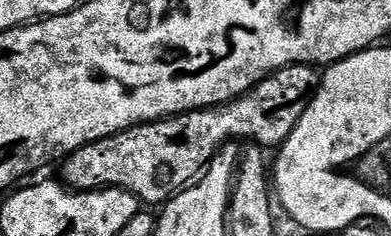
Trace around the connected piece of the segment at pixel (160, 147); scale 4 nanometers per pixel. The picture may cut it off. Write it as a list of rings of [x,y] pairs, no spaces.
[[[293,64],[280,68],[245,97],[227,105],[193,109],[176,117],[134,125],[123,133],[80,147],[61,162],[61,180],[74,191],[123,189],[139,202],[161,207],[197,181],[218,150],[231,139],[238,139],[234,137],[251,136],[264,149],[281,146],[309,107],[320,81],[321,74],[313,66]]]

